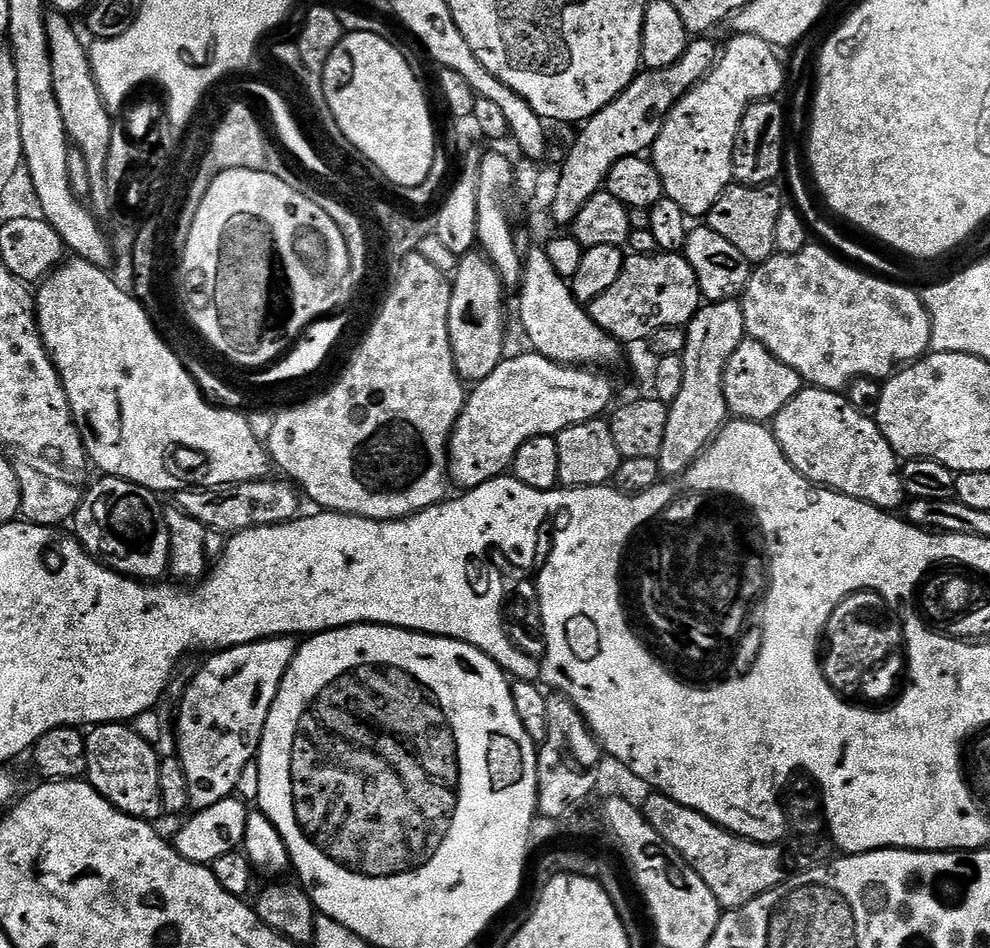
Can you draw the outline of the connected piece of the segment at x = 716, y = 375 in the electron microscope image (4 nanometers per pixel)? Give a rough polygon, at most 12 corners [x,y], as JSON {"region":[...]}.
{"region":[[736,300],[686,326],[682,388],[668,405],[661,477],[728,423],[724,371],[745,339]]}

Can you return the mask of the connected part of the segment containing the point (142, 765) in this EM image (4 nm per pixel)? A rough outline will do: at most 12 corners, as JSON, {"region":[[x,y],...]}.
{"region":[[125,723],[95,725],[86,779],[116,809],[163,817],[161,755]]}

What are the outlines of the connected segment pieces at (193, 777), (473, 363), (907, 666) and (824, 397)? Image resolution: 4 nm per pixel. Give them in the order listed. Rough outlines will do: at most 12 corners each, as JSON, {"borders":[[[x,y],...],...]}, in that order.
{"borders":[[[273,636],[207,657],[176,748],[191,807],[233,795],[296,657]],[[479,251],[456,261],[448,329],[469,385],[504,359],[504,291]],[[844,592],[816,632],[820,680],[888,716],[912,689],[911,618]],[[805,386],[770,427],[811,484],[905,503],[902,464],[847,395]]]}

